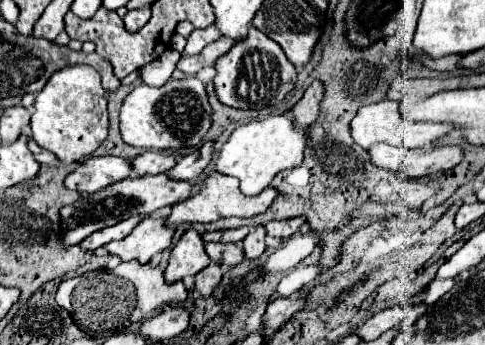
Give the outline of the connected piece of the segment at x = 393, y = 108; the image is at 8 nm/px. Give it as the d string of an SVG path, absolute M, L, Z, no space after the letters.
M380 101L380 103L372 103L372 105L364 105L358 109L358 115L352 121L352 135L354 141L368 149L374 143L390 143L390 145L402 145L402 147L424 147L434 143L436 139L442 139L444 135L448 135L454 127L454 123L406 123L406 119L402 119L402 115L398 115L398 101Z

